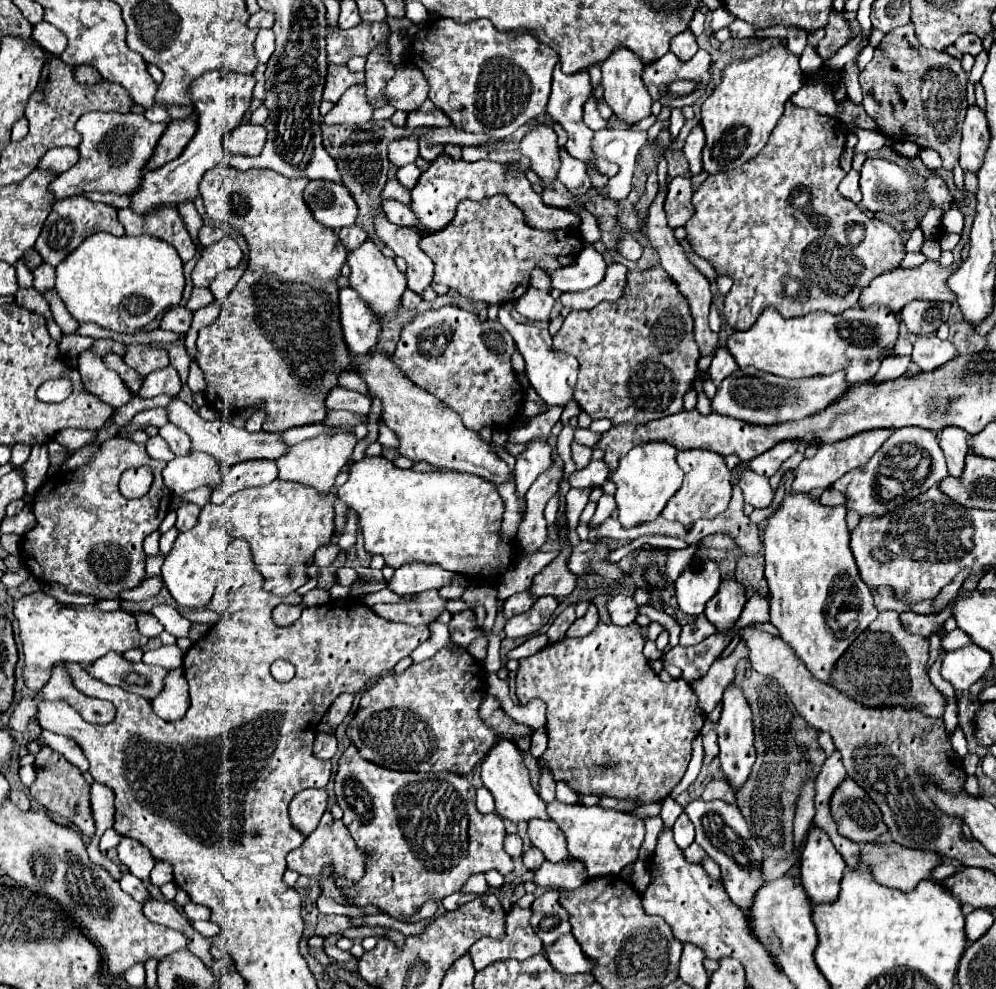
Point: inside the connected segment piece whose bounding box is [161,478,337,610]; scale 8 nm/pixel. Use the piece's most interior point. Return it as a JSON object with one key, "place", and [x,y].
{"place":[284,523]}

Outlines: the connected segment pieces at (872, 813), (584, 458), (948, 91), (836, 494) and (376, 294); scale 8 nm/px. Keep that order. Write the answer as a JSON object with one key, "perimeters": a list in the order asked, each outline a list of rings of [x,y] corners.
{"perimeters":[[[[851,778],[835,788],[829,806],[839,834],[853,842],[879,842],[887,832],[879,808]]],[[[573,442],[573,444],[571,444],[571,452],[573,452],[575,470],[581,470],[581,468],[585,468],[585,466],[591,462],[593,448],[589,448],[589,446],[583,446],[583,444],[579,444],[579,442]]],[[[913,26],[891,30],[875,48],[873,60],[861,70],[863,108],[877,122],[883,136],[891,140],[911,140],[919,148],[937,150],[945,170],[953,170],[959,160],[961,128],[967,112],[967,72],[961,62],[947,52],[919,46]]],[[[827,488],[819,494],[819,504],[823,504],[823,506],[845,506],[845,496],[835,488]]],[[[365,240],[357,250],[351,250],[347,256],[347,264],[351,266],[351,284],[353,290],[357,290],[363,300],[375,308],[375,314],[383,320],[387,320],[387,312],[397,310],[401,306],[401,294],[407,288],[405,286],[405,274],[401,274],[395,266],[393,258],[387,258],[381,254],[381,250],[377,248],[377,244],[373,240]]]]}

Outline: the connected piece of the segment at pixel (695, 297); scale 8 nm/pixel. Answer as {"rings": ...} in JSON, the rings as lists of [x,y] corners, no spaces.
{"rings":[[[659,190],[659,194],[655,196],[655,202],[651,204],[651,218],[649,218],[649,236],[647,240],[651,242],[651,246],[659,252],[661,258],[661,266],[665,268],[665,272],[671,276],[671,280],[677,284],[679,292],[685,296],[685,300],[689,302],[691,308],[691,316],[695,320],[695,342],[699,344],[701,356],[709,356],[717,350],[717,334],[711,332],[709,324],[707,324],[707,314],[709,314],[709,306],[711,306],[711,290],[709,290],[709,280],[689,262],[689,258],[685,256],[683,248],[679,246],[679,240],[673,236],[673,230],[667,226],[667,218],[665,218],[665,210],[663,210],[663,202],[665,202],[665,190]]]}

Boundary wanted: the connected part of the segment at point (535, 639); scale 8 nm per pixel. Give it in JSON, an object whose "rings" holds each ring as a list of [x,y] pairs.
{"rings":[[[538,633],[535,635],[537,636],[532,636],[532,638],[526,640],[517,648],[511,650],[507,655],[506,660],[501,662],[501,667],[505,667],[507,662],[511,659],[520,660],[521,658],[529,657],[548,644],[547,634]]]}

